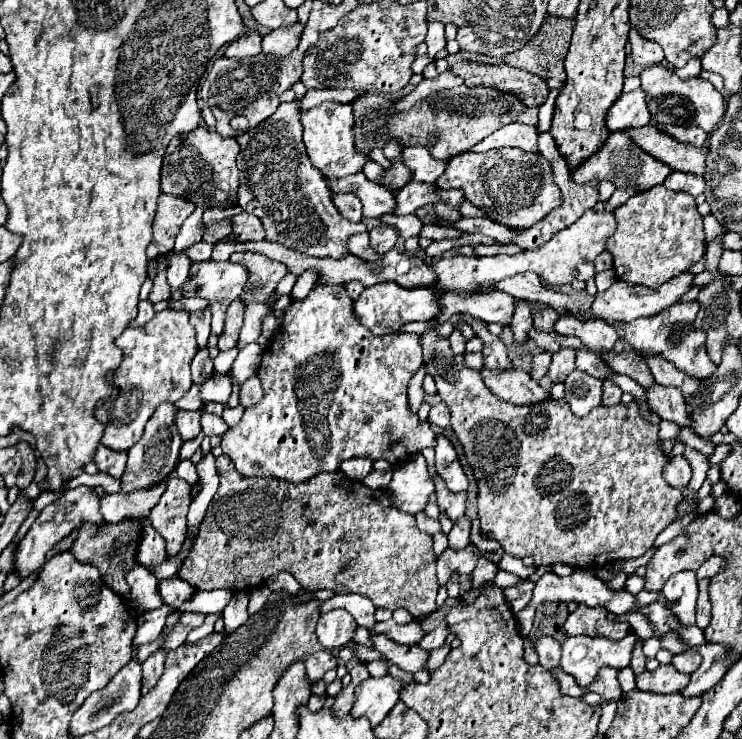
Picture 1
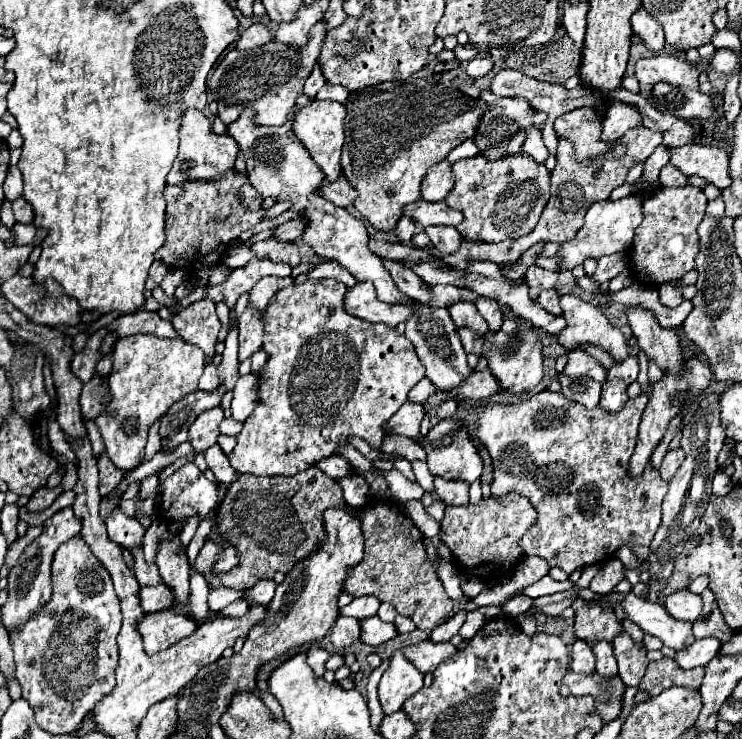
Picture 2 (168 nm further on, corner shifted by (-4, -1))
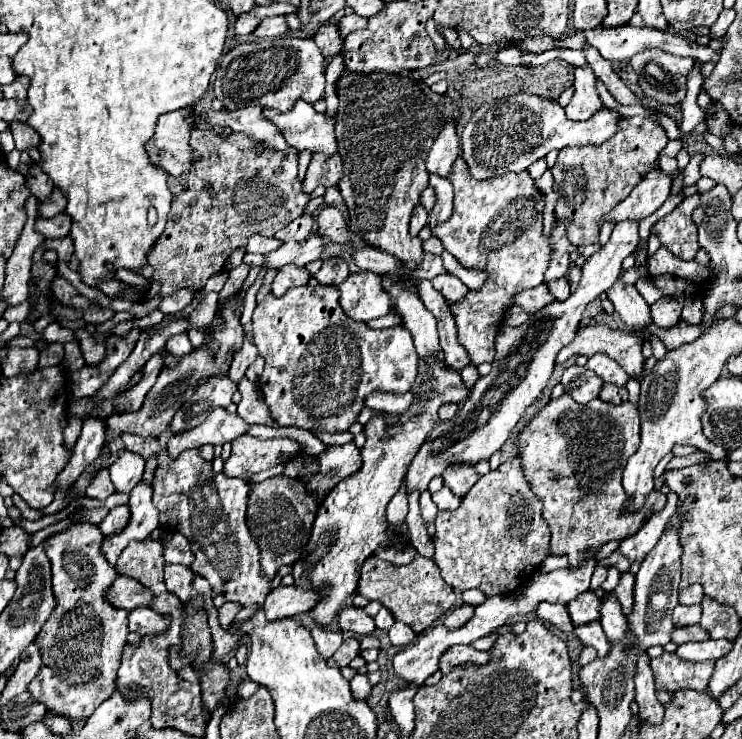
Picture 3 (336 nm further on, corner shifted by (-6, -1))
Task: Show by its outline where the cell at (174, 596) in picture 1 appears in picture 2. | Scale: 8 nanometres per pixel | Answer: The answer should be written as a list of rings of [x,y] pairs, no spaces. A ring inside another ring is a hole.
[[[162,582],[156,586],[144,586],[140,590],[140,604],[144,606],[146,612],[170,610],[174,606],[174,592]]]

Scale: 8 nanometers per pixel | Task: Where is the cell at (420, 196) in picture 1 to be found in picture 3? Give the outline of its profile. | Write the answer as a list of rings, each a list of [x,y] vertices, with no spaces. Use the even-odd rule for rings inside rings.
[[[448,120],[440,134],[434,140],[434,146],[430,148],[428,156],[426,156],[426,168],[430,174],[438,174],[438,176],[448,176],[454,160],[460,154],[460,138],[456,134],[456,126],[452,120]]]

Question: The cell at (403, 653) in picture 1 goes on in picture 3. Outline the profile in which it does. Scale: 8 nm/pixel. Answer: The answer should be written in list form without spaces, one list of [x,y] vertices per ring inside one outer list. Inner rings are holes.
[[[454,646],[454,648],[450,648],[450,652],[446,652],[446,656],[442,656],[440,670],[442,670],[442,674],[448,674],[456,666],[464,666],[464,664],[484,666],[490,660],[492,660],[490,652],[480,652],[480,650],[472,648],[472,646]]]

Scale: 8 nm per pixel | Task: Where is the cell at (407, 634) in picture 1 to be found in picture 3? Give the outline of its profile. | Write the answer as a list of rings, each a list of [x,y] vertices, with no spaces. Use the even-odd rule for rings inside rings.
[[[346,606],[344,610],[340,610],[340,614],[338,614],[338,626],[342,630],[352,630],[352,632],[358,632],[362,636],[376,634],[374,618],[368,616],[362,608],[356,608],[356,606]]]

